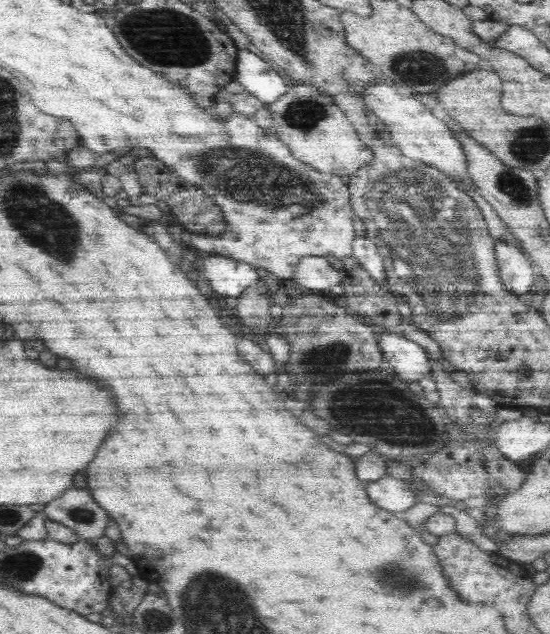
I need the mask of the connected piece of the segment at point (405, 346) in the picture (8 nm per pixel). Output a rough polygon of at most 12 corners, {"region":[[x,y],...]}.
{"region":[[399,331],[376,334],[376,345],[406,382],[429,371],[427,352]]}

